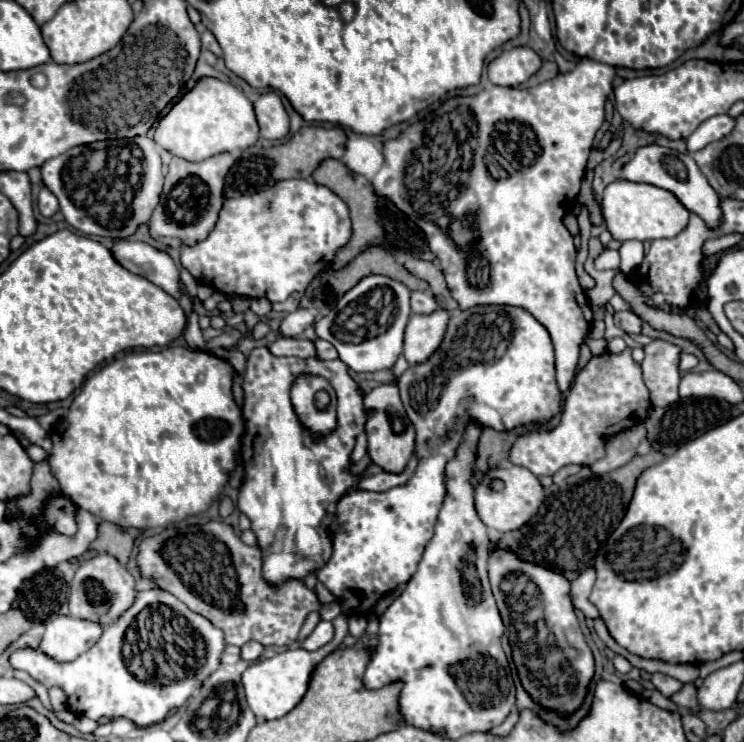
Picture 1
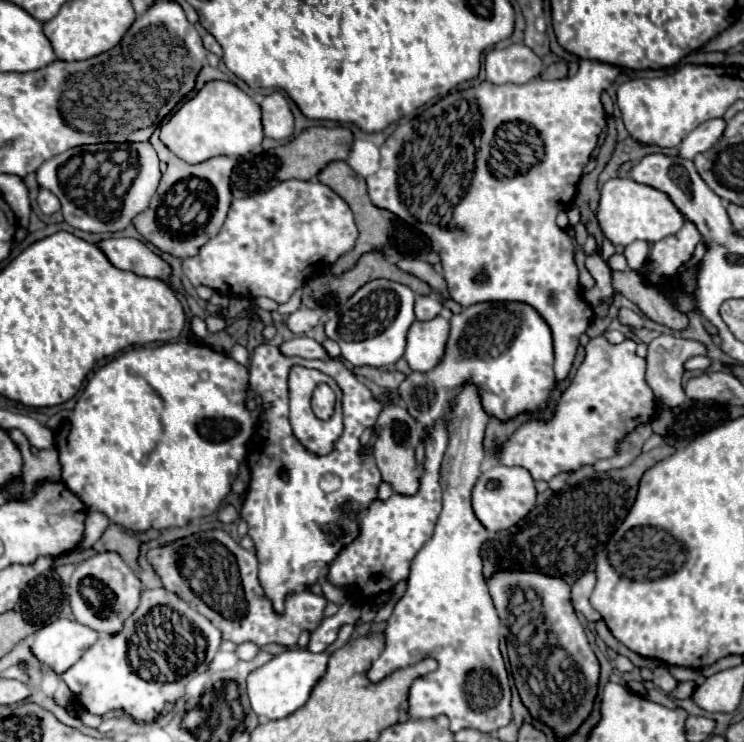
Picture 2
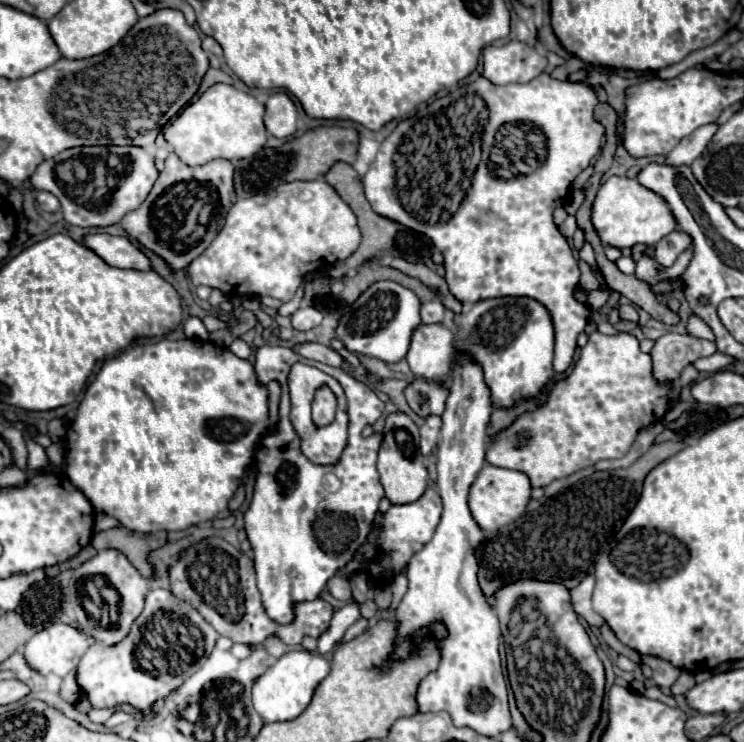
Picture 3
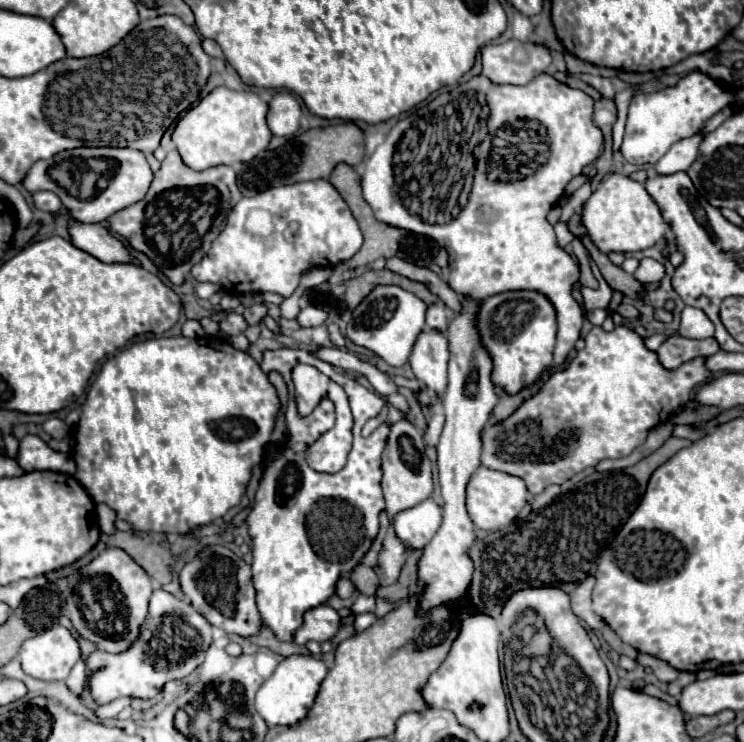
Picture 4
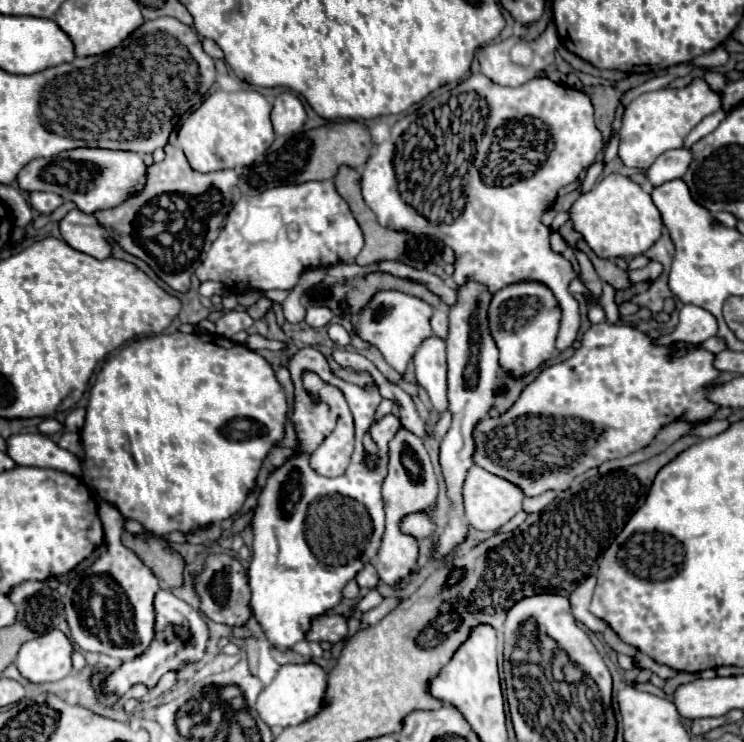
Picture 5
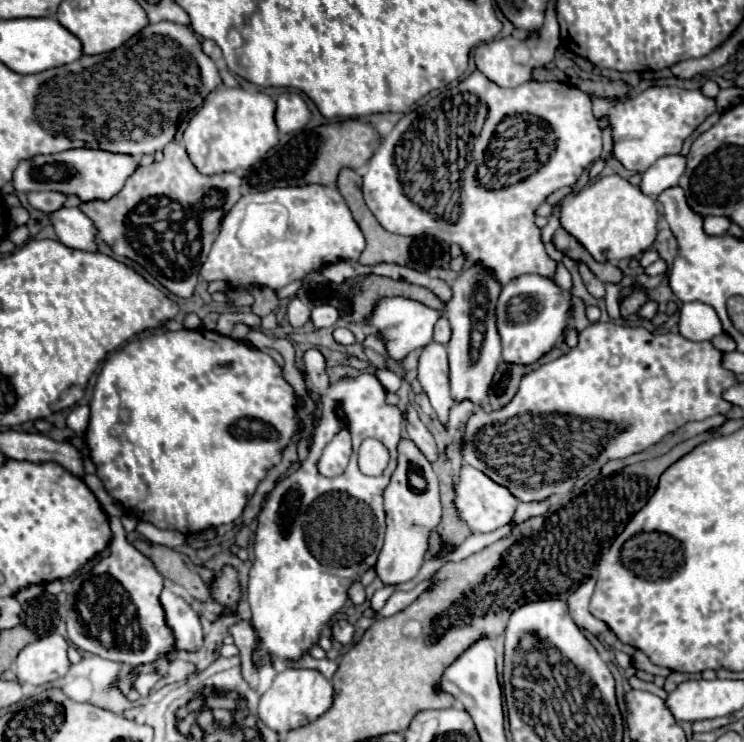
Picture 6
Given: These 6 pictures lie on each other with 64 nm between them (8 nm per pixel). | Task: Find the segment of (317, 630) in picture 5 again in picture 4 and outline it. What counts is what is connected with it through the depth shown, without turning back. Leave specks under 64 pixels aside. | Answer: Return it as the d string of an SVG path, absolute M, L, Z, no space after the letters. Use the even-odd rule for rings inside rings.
M318 604L304 612L304 624L292 634L294 644L306 644L308 640L324 642L336 636L340 628L340 616L328 604Z

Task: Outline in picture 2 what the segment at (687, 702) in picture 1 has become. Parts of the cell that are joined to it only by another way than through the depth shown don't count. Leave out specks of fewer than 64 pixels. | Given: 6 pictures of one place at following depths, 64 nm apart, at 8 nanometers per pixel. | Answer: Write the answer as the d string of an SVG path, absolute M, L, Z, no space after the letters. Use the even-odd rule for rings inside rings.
M680 682L678 688L672 692L672 696L678 700L688 700L692 698L692 692L694 692L694 682Z

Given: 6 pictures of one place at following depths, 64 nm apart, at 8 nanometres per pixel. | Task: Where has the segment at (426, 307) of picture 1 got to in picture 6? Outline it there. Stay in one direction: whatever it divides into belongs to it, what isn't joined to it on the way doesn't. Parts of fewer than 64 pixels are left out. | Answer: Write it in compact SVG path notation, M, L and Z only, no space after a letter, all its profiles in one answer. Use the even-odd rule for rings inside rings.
M440 316L440 320L436 322L434 340L440 342L440 344L446 344L450 340L450 324L448 324L448 318L446 316Z

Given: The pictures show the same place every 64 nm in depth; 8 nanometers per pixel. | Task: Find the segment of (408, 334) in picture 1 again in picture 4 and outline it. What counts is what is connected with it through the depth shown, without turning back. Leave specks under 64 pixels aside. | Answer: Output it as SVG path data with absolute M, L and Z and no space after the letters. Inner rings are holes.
M424 330L416 338L410 366L420 384L436 394L444 394L448 380L448 336L446 332Z

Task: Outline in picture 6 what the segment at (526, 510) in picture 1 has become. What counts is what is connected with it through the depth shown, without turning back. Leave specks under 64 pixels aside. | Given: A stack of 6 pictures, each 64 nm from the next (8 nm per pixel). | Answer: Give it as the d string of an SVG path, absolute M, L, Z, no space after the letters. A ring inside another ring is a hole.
M462 466L454 490L456 490L456 508L460 512L460 518L472 528L472 532L492 532L508 524L520 502L516 500L516 496L512 496L512 492L508 492L508 488L496 484L492 478L484 476L484 472L472 466Z

